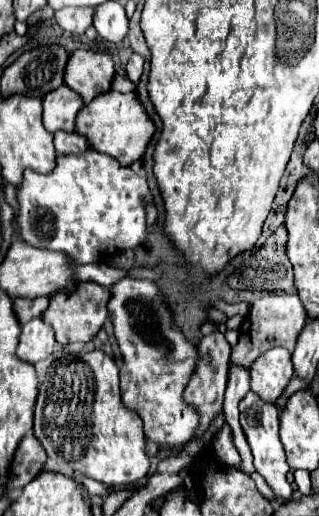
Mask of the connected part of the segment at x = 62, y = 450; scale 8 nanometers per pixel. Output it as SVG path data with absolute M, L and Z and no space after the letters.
M94 350L80 354L78 358L62 356L60 360L52 362L48 366L48 372L44 376L42 388L36 398L34 406L34 436L44 446L50 460L64 460L74 472L80 472L88 478L94 478L108 488L124 486L124 484L138 484L150 468L150 460L144 452L146 438L142 432L140 416L126 408L120 400L120 372L108 354Z

